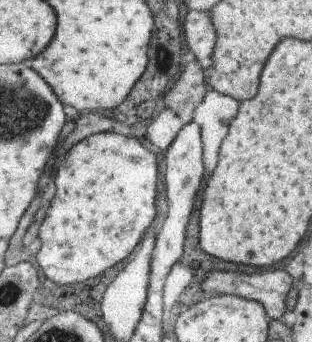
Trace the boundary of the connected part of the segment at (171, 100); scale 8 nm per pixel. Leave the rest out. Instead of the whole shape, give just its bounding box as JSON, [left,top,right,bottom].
[162,59,205,126]

